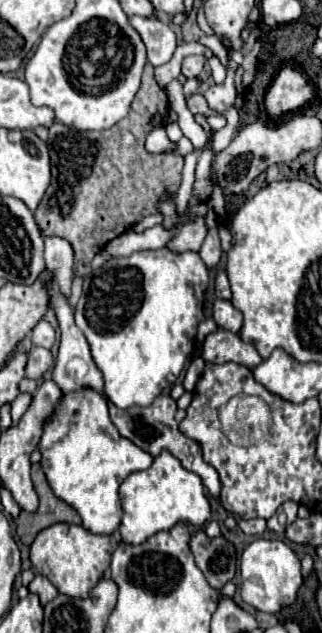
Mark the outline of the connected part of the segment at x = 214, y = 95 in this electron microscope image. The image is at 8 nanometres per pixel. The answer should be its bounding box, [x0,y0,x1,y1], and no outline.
[204,59,238,112]

